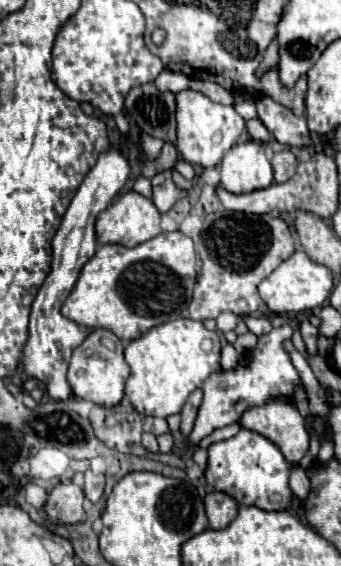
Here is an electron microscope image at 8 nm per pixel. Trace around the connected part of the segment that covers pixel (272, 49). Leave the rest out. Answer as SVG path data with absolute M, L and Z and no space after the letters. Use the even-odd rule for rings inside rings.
M273 40L265 52L265 58L263 58L263 64L261 64L261 70L267 70L271 66L275 66L279 62L279 44L277 40Z

